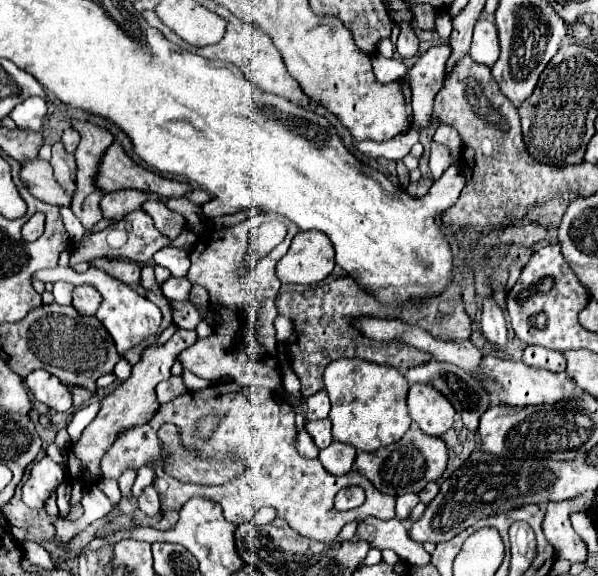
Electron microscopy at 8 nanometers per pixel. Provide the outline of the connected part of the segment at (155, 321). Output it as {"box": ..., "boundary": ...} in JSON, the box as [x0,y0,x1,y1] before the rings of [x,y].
{"box":[32,266,161,380],"boundary":[[[57,266],[53,269],[40,270],[36,272],[32,281],[42,281],[44,283],[55,283],[57,280],[64,280],[71,282],[71,284],[91,284],[95,286],[101,296],[103,296],[103,302],[97,310],[97,318],[101,320],[101,324],[107,328],[107,332],[111,334],[115,346],[117,346],[117,352],[119,352],[119,362],[115,364],[115,370],[113,374],[119,378],[119,380],[127,380],[129,374],[131,374],[131,366],[129,362],[125,360],[125,352],[137,344],[141,344],[147,336],[155,334],[159,330],[159,324],[161,324],[161,312],[157,306],[153,306],[153,302],[149,302],[145,296],[139,296],[133,288],[129,288],[127,284],[119,282],[119,280],[113,280],[111,276],[105,276],[105,272],[101,270],[95,270],[95,268],[89,268],[87,272],[77,273],[71,267]]]}

